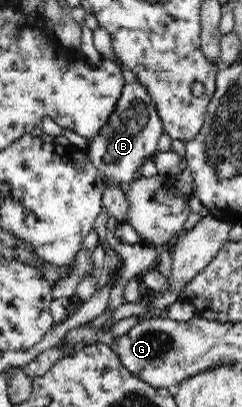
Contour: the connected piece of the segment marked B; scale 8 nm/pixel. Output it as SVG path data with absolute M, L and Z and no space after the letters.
M141 82L127 83L110 122L97 138L88 140L87 154L99 171L103 184L117 183L127 189L129 183L139 178L141 166L158 152L159 137L164 134L164 123L156 110L148 88Z

